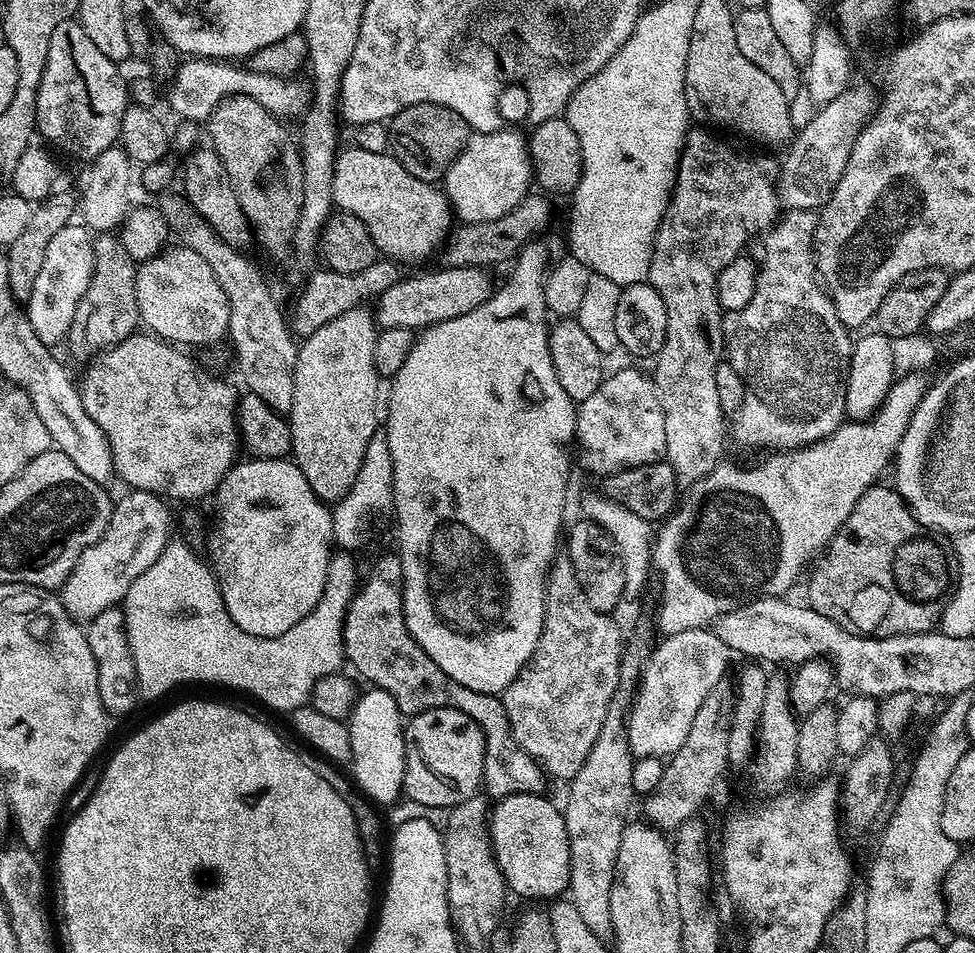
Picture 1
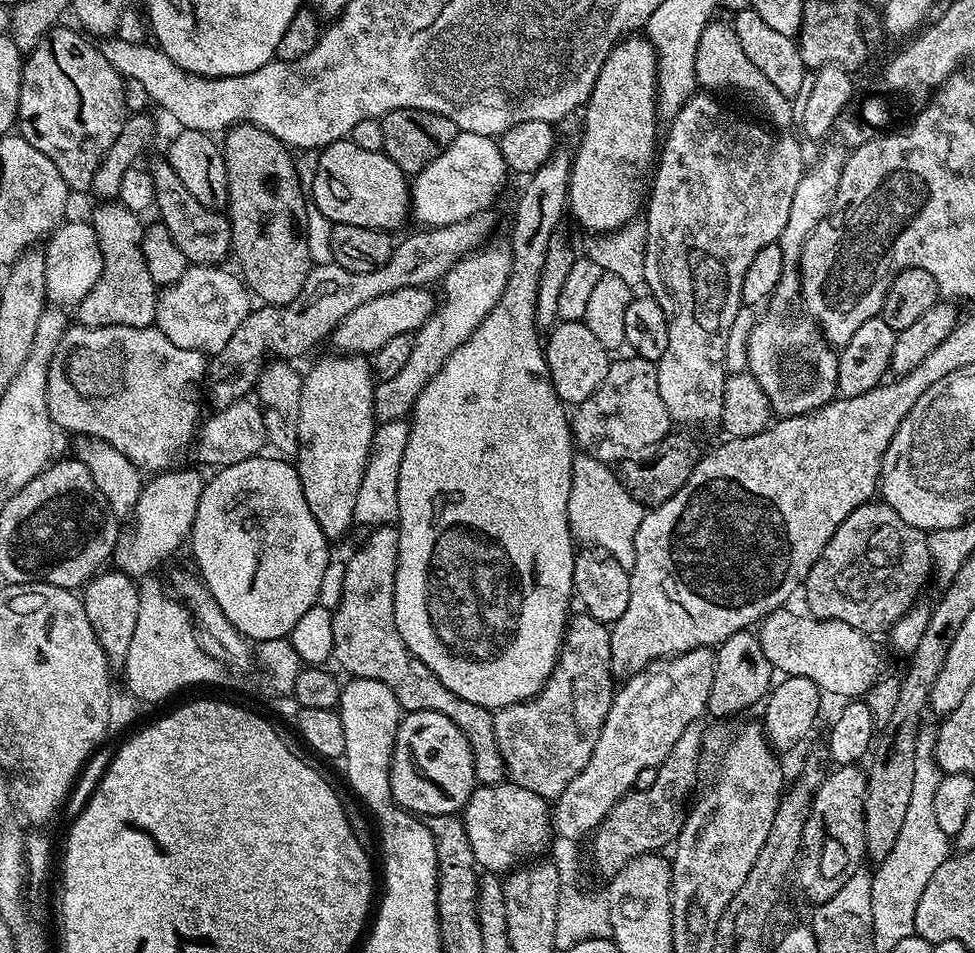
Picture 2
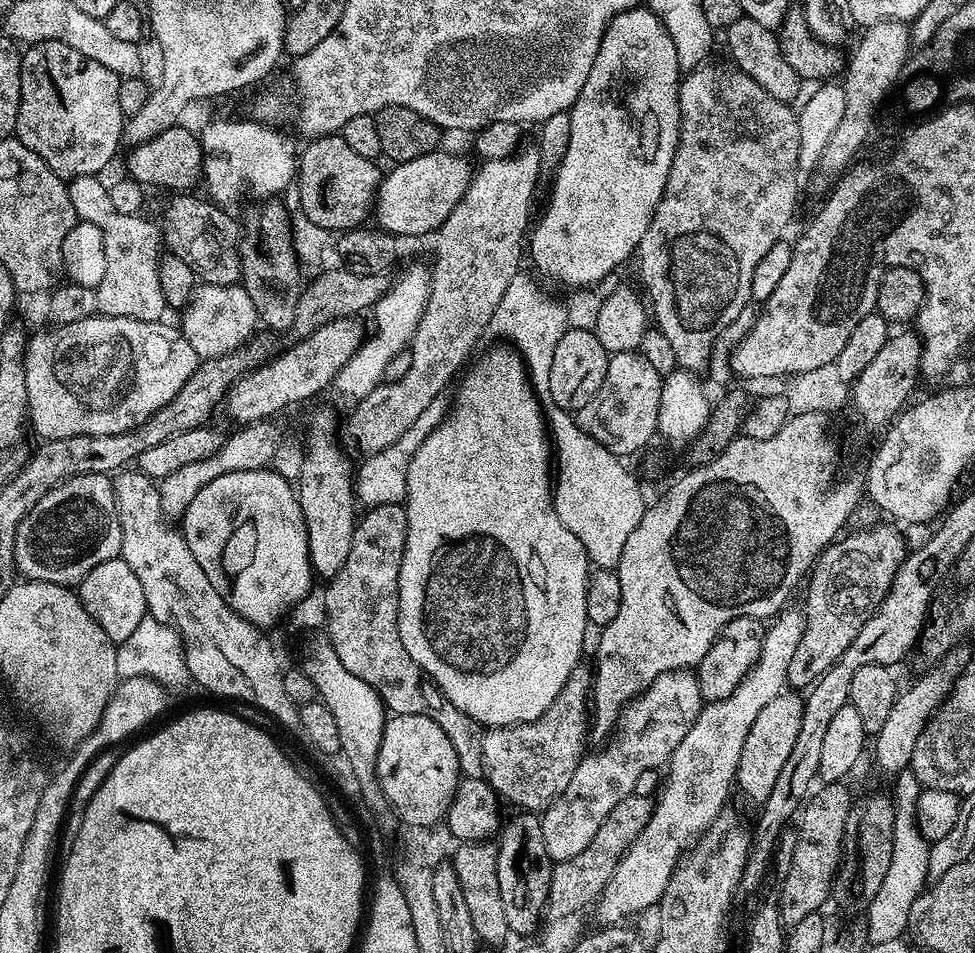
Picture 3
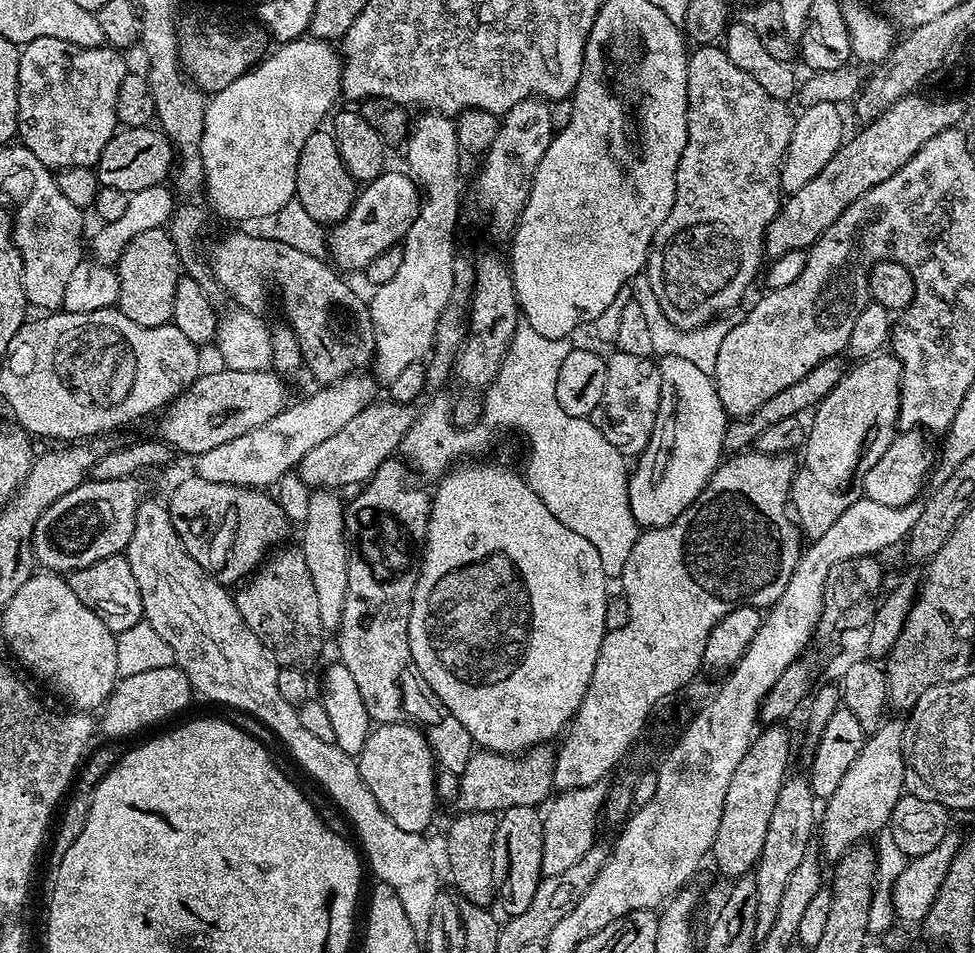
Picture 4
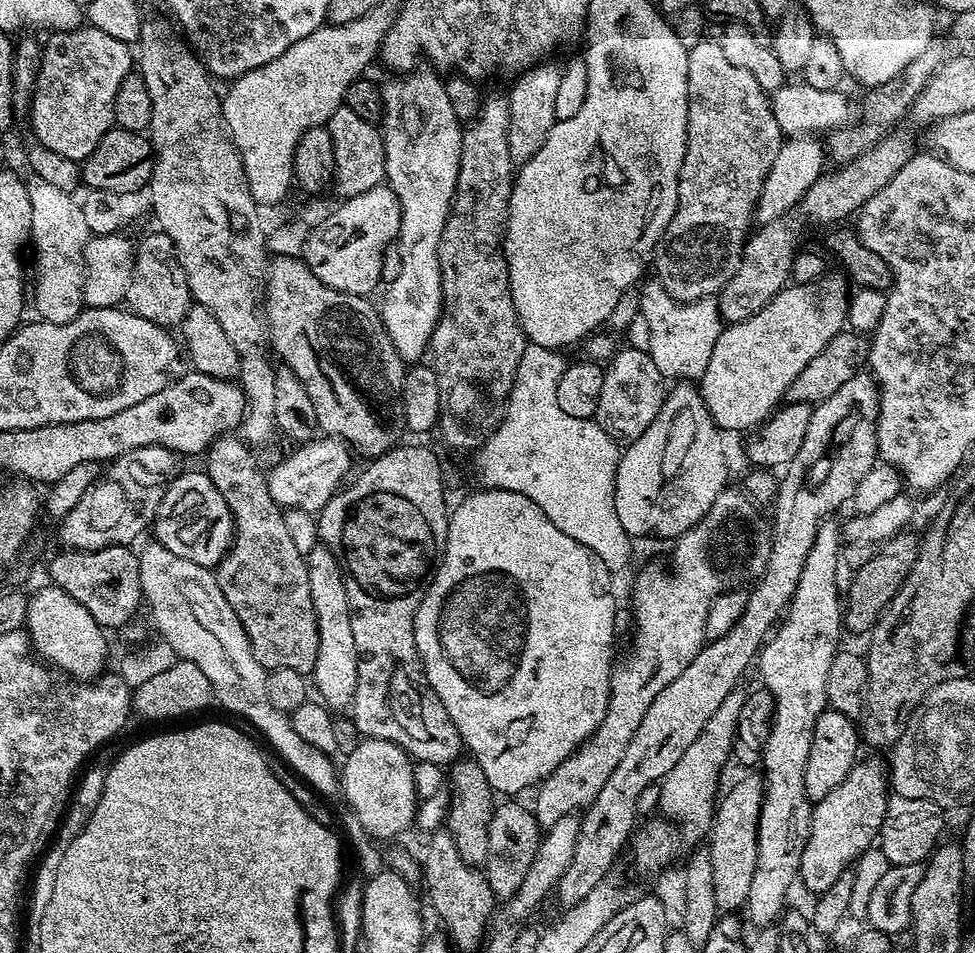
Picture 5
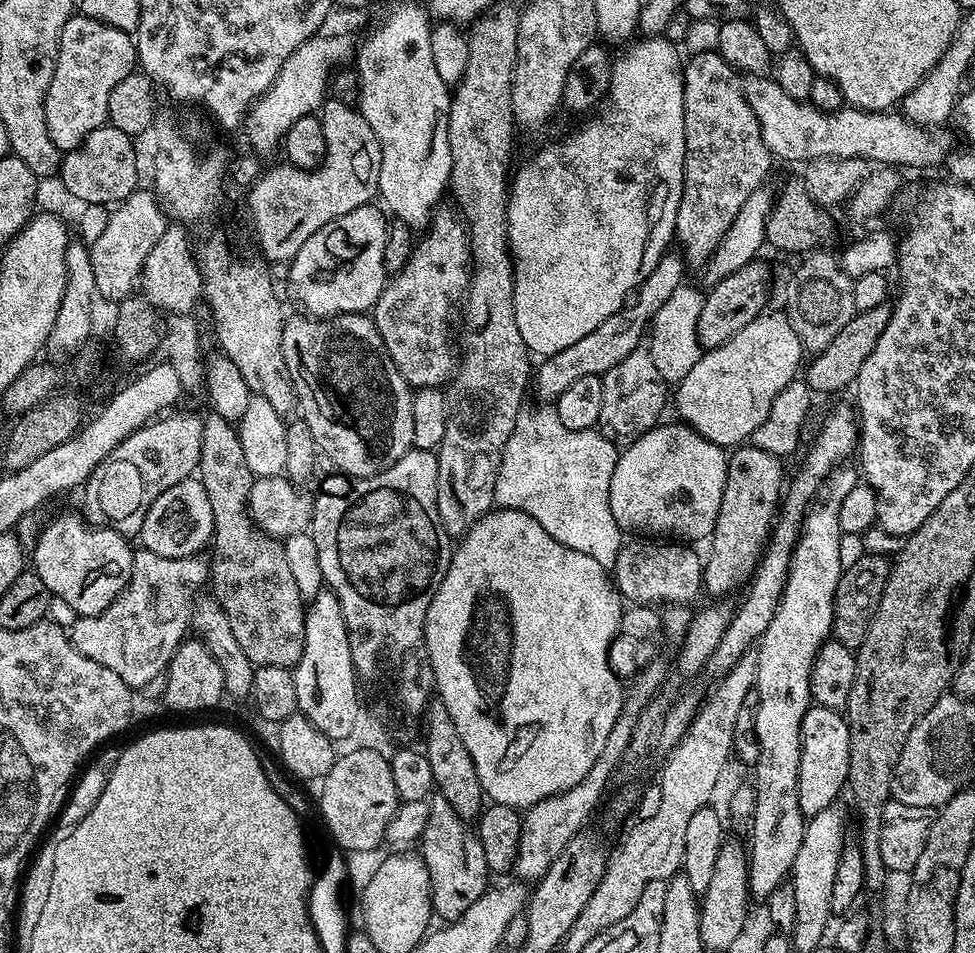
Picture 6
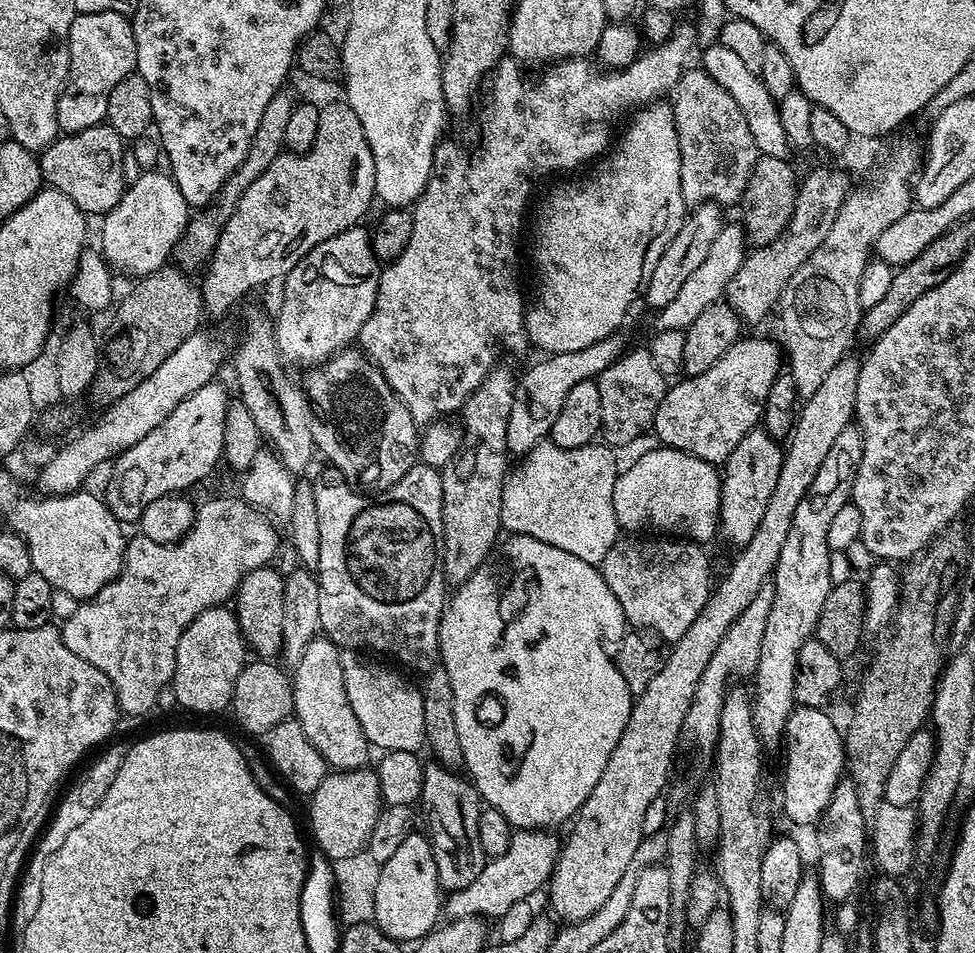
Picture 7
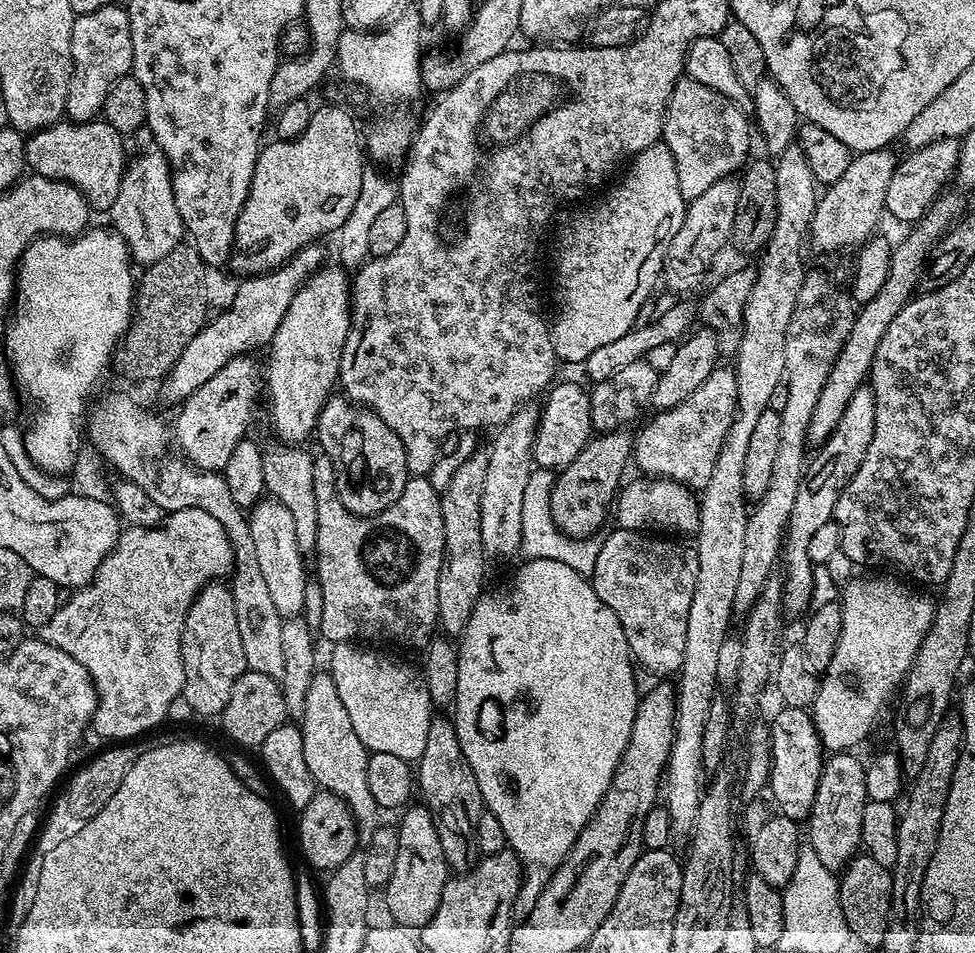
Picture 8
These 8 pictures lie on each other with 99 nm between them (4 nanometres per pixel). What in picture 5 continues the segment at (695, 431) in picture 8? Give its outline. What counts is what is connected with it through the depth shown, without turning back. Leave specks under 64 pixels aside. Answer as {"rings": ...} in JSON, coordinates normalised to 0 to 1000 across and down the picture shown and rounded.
{"rings":[[[846,288],[833,298],[806,300],[789,319],[782,321],[777,329],[741,344],[723,391],[716,398],[716,406],[718,417],[724,422],[724,430],[728,430],[732,443],[744,454],[763,455],[783,445],[804,420],[804,410],[814,397],[818,397],[818,392],[823,392],[827,380],[832,380],[843,368],[843,363],[851,359],[851,355],[867,347],[872,298],[865,289],[862,290]]]}

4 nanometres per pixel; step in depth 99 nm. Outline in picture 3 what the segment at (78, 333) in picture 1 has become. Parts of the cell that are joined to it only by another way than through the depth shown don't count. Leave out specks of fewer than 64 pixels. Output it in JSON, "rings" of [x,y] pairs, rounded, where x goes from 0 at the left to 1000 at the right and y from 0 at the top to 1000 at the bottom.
{"rings":[[[102,184],[76,185],[69,190],[72,204],[72,216],[76,216],[82,231],[101,237],[107,247],[109,262],[109,284],[105,286],[105,296],[98,301],[98,325],[102,331],[117,334],[137,334],[146,338],[167,337],[170,320],[166,313],[166,296],[162,296],[162,279],[166,268],[166,239],[163,234],[151,231],[148,225],[125,225],[117,218],[111,203],[112,194],[103,190]]]}

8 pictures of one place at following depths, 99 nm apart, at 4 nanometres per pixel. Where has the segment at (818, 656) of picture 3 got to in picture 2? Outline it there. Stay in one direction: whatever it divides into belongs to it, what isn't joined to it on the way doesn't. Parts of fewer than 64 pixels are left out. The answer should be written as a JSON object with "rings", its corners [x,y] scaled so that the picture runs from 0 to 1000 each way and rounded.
{"rings":[[[891,527],[880,531],[862,549],[859,556],[855,556],[839,590],[835,590],[831,602],[825,608],[823,626],[829,633],[828,641],[838,651],[868,653],[891,665],[899,665],[906,659],[907,662],[914,660],[945,629],[944,620],[952,603],[957,603],[958,591],[951,567],[945,555],[933,552],[933,548],[925,548],[911,529]]]}

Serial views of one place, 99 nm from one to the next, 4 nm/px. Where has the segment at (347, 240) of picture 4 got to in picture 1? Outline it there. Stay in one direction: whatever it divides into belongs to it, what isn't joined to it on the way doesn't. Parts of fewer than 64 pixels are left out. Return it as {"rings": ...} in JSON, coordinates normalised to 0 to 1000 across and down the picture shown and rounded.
{"rings":[[[518,132],[510,139],[490,139],[480,144],[480,152],[455,184],[453,196],[472,235],[507,233],[543,205],[548,193],[546,165],[536,137]]]}

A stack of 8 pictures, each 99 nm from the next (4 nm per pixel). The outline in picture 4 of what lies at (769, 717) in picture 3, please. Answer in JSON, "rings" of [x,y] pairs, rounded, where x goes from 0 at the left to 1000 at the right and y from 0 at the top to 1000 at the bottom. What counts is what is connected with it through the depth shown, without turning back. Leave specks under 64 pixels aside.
{"rings":[[[788,762],[776,767],[765,791],[761,791],[761,800],[757,800],[757,808],[753,808],[749,816],[745,842],[741,842],[741,863],[736,863],[736,875],[732,875],[728,895],[729,901],[734,901],[735,913],[746,921],[768,918],[779,902],[782,888],[786,888],[786,871],[790,871],[790,858],[794,854],[794,846],[798,846],[798,833],[810,810],[808,796],[811,793],[812,776],[804,762]]]}

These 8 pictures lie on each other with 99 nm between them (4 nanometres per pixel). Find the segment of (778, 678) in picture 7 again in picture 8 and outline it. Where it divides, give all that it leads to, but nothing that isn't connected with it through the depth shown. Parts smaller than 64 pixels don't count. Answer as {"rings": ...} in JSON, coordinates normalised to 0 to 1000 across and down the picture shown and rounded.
{"rings":[[[885,405],[876,409],[876,418],[872,418],[864,440],[851,455],[846,466],[840,467],[837,480],[832,480],[831,490],[818,514],[818,523],[814,523],[814,535],[808,545],[808,556],[802,581],[802,608],[804,610],[805,643],[830,641],[833,634],[833,616],[838,601],[831,583],[831,565],[839,557],[839,552],[854,545],[859,531],[859,523],[864,514],[880,497],[884,489],[884,481],[888,481],[888,472],[892,472],[892,460],[896,460],[896,443],[898,442],[898,419],[893,406]]]}

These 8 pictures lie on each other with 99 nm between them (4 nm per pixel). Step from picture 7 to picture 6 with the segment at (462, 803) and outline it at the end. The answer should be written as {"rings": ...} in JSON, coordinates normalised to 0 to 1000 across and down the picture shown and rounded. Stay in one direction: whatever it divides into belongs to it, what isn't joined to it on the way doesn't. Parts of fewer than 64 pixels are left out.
{"rings":[[[447,833],[438,841],[439,857],[437,871],[433,871],[429,882],[429,896],[437,905],[441,917],[441,938],[443,955],[452,966],[469,965],[494,938],[502,935],[503,916],[498,909],[498,896],[494,896],[494,884],[487,872],[484,873],[477,860],[469,854],[466,846],[457,837]]]}

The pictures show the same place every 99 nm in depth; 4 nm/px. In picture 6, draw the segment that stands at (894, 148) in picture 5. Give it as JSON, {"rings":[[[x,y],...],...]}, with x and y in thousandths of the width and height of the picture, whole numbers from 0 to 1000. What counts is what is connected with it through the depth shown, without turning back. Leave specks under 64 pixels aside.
{"rings":[[[776,271],[769,274],[761,283],[753,283],[741,296],[729,299],[719,317],[719,328],[716,331],[715,357],[719,366],[725,367],[741,363],[757,346],[769,342],[773,334],[785,331],[788,319],[788,281],[783,277],[783,272]]]}

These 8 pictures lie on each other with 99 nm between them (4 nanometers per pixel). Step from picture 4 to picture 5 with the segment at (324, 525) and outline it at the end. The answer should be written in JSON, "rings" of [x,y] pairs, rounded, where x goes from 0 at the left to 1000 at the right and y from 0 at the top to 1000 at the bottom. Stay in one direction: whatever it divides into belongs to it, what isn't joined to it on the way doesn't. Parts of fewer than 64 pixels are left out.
{"rings":[[[325,573],[314,584],[318,622],[326,655],[326,690],[318,708],[322,715],[322,726],[337,744],[356,744],[360,740],[361,729],[367,716],[367,686],[363,678],[363,660],[359,658],[361,641],[359,627],[355,623],[353,600],[345,588],[345,582],[337,575]]]}

